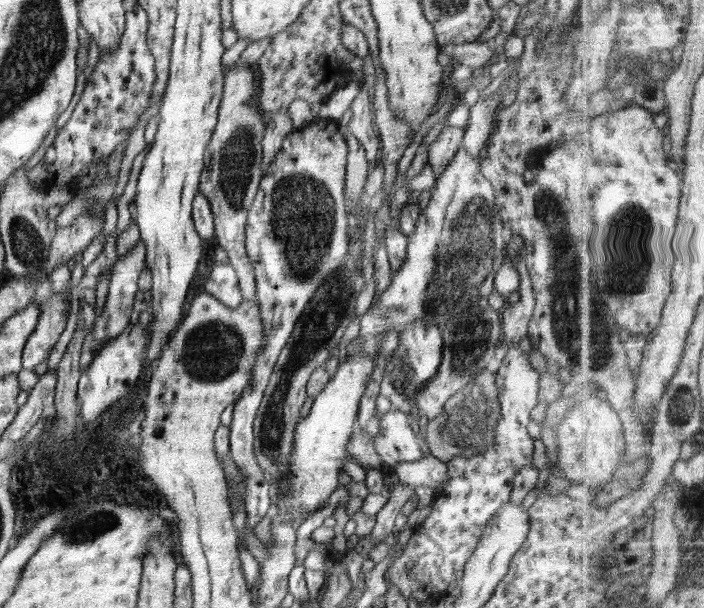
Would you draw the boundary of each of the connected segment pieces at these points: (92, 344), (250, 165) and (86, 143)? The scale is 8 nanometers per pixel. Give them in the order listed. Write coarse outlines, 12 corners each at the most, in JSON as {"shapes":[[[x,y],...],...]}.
{"shapes":[[[140,238],[113,266],[106,304],[82,341],[80,372],[131,325],[144,270]],[[258,70],[224,88],[200,177],[215,234],[258,302],[245,248],[267,119]],[[140,5],[43,160],[58,187],[124,148],[156,82]]]}

